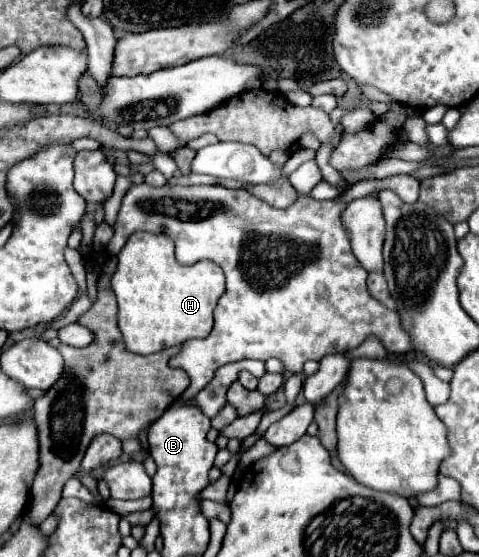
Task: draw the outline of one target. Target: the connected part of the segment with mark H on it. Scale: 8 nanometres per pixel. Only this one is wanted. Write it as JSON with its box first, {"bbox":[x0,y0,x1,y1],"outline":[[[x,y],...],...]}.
{"bbox":[111,232,225,354],"outline":[[[135,232],[129,236],[123,250],[117,254],[117,270],[111,278],[111,288],[119,304],[119,330],[123,334],[125,346],[135,354],[155,354],[189,338],[205,338],[213,328],[213,310],[219,296],[225,292],[225,274],[219,264],[211,260],[201,260],[191,266],[183,266],[175,260],[173,242],[165,234]]]}

